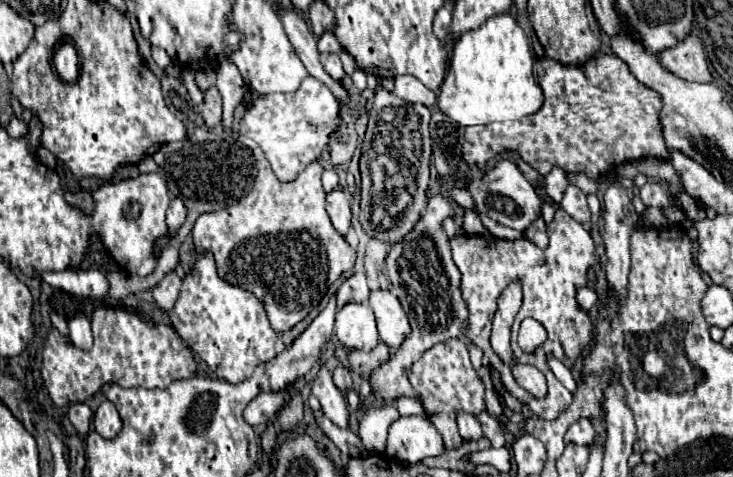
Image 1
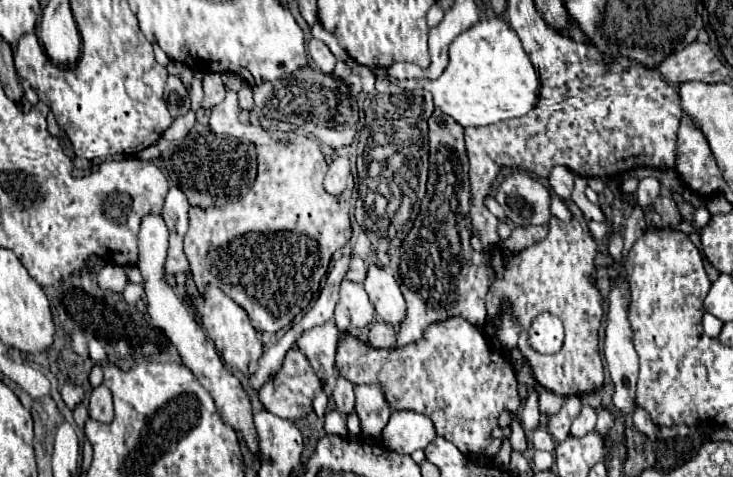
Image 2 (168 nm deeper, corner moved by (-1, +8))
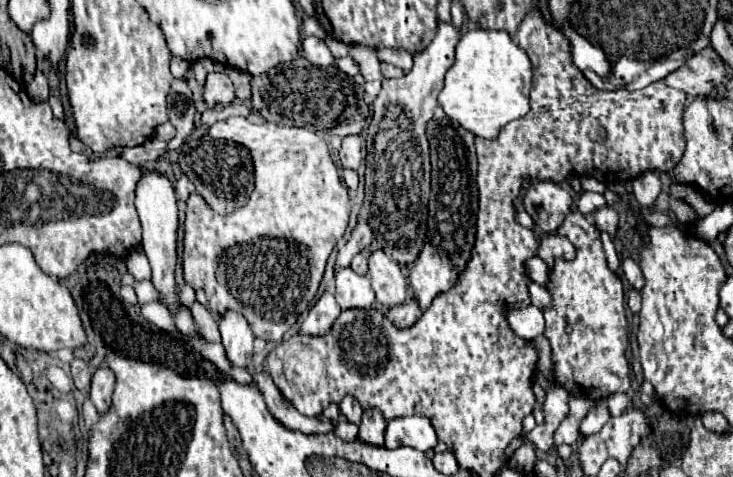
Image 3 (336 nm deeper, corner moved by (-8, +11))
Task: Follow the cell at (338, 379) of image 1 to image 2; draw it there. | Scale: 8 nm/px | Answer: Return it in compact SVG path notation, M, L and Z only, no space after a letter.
M337 377L335 389L333 389L333 401L337 405L337 411L343 415L349 415L355 405L355 395L353 395L353 385L347 379Z

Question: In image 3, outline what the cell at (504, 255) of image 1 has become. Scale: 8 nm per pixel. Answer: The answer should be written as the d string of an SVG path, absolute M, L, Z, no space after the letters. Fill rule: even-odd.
M572 210L556 232L574 244L576 258L556 258L550 266L550 278L546 284L552 304L542 308L546 318L544 336L552 348L554 378L572 396L592 400L610 396L614 392L628 392L630 368L624 352L629 337L624 314L624 290L620 278L614 276L606 264L600 232L578 210ZM568 324L572 326L570 334L564 332Z

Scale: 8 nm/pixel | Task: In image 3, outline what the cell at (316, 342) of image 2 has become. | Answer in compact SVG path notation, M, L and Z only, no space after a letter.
M324 292L324 296L310 308L306 320L302 322L302 332L308 336L324 336L324 332L330 332L340 312L342 310L336 304L334 296L330 292Z

